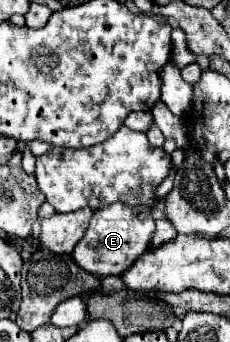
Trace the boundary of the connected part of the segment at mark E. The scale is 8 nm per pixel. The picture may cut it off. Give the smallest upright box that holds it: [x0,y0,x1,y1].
[72,202,156,276]

